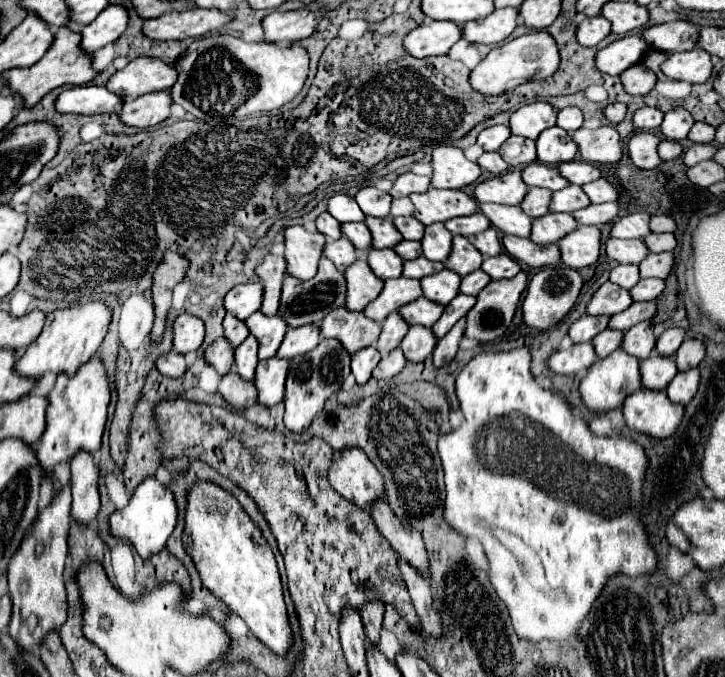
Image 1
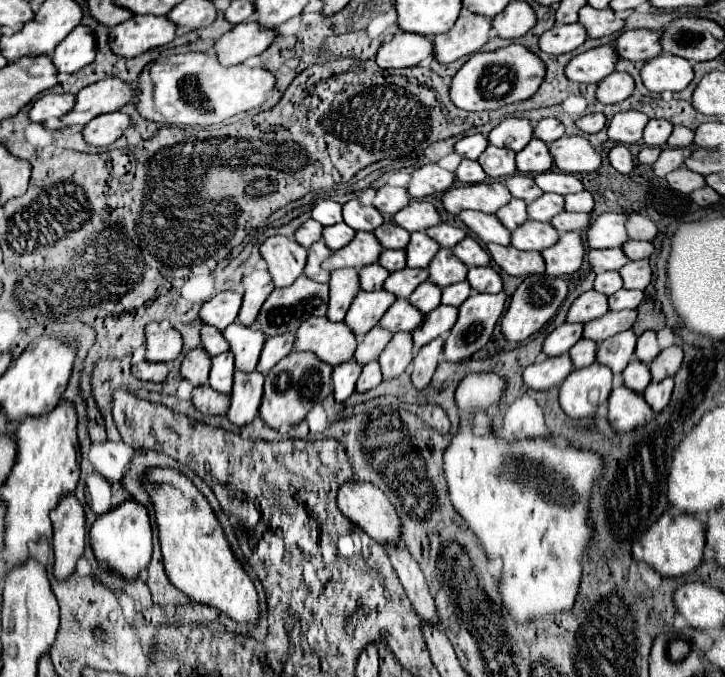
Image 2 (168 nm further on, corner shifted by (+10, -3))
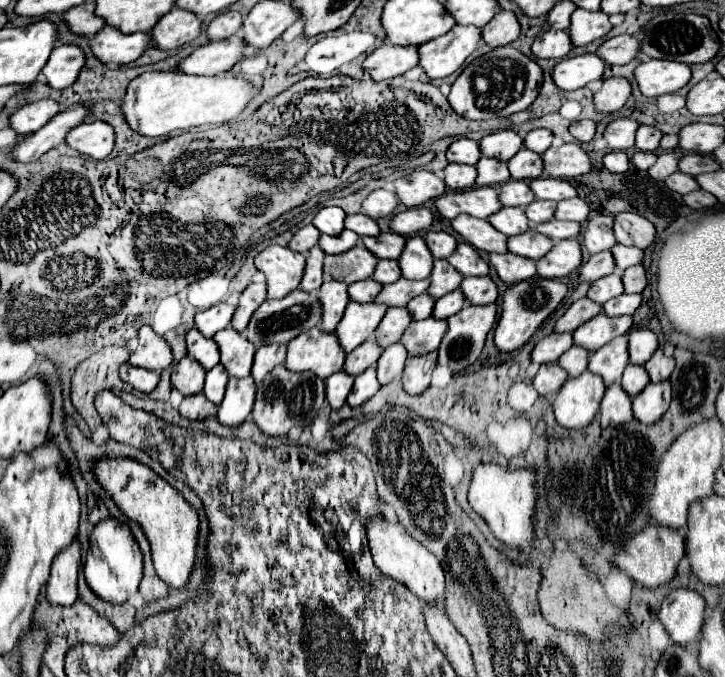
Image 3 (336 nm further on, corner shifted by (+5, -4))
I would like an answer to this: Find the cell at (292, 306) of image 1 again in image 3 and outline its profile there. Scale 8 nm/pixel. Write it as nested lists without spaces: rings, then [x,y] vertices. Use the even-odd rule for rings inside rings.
[[[293,290],[291,294],[287,294],[281,300],[265,300],[251,316],[251,322],[247,324],[245,336],[247,340],[251,340],[251,344],[255,348],[263,346],[263,344],[287,344],[289,340],[293,340],[295,336],[299,336],[303,330],[317,326],[321,320],[321,306],[319,300],[315,298],[315,294],[307,294],[303,290]]]

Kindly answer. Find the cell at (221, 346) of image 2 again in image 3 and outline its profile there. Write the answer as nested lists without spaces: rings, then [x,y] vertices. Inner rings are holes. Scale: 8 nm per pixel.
[[[191,328],[187,332],[187,356],[199,360],[199,364],[205,366],[205,370],[219,364],[219,352],[217,352],[217,346],[213,344],[215,342],[211,338],[201,336],[197,328]]]

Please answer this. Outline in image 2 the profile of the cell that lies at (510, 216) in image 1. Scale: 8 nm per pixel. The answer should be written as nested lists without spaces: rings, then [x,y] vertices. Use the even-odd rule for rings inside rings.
[[[462,211],[460,219],[466,223],[466,227],[476,233],[484,243],[498,243],[498,245],[510,245],[510,229],[502,227],[502,221],[496,215],[486,215],[482,211]]]

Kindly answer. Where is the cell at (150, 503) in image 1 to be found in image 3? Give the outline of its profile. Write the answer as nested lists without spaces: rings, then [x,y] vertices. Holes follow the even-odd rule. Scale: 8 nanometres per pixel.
[[[107,518],[93,526],[89,532],[89,552],[85,556],[83,574],[87,586],[101,600],[111,604],[123,604],[131,594],[137,592],[139,580],[143,576],[143,558],[131,530],[115,518]]]

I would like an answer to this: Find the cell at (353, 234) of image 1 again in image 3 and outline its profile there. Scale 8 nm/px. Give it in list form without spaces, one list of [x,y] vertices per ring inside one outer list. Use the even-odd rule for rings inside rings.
[[[343,230],[339,236],[327,236],[327,234],[321,234],[319,238],[319,248],[325,252],[325,254],[343,254],[347,250],[351,250],[355,244],[357,244],[359,236],[351,230]]]

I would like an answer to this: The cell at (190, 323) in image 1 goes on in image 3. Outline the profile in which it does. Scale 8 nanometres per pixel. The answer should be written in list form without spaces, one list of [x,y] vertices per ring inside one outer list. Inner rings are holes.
[[[151,326],[139,328],[139,346],[129,356],[129,364],[145,370],[165,370],[173,362],[169,344],[153,332]]]

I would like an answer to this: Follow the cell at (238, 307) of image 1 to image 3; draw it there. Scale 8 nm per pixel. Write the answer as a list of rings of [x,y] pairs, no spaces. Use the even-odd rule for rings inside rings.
[[[221,302],[221,304],[217,304],[217,306],[209,308],[209,310],[197,312],[195,326],[197,326],[197,330],[205,338],[211,338],[215,332],[219,332],[219,330],[223,330],[223,328],[229,326],[233,312],[235,312],[235,306]]]

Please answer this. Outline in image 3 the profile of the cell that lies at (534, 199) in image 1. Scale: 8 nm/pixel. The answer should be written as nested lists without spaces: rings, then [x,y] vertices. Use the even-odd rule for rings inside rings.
[[[501,208],[499,212],[491,214],[489,224],[507,236],[517,236],[529,230],[529,220],[521,208]]]

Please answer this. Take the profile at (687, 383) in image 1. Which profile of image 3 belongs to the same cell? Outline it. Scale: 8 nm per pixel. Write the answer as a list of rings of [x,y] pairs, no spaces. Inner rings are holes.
[[[667,380],[647,384],[639,392],[639,396],[631,398],[633,418],[641,424],[653,424],[667,412],[669,402],[671,402],[671,386]]]

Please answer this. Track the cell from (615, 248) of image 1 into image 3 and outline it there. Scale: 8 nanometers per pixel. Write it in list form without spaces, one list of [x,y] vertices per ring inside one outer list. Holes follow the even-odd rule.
[[[599,252],[599,254],[593,254],[589,262],[585,262],[579,268],[579,278],[585,282],[595,282],[603,276],[609,276],[611,272],[615,272],[615,260],[611,252]]]

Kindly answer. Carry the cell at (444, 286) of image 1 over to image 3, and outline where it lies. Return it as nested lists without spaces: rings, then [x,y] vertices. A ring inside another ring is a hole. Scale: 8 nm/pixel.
[[[425,292],[425,294],[421,294],[421,296],[415,296],[415,298],[407,304],[407,310],[409,310],[409,314],[411,314],[413,320],[425,320],[425,318],[431,316],[433,304],[435,304],[435,300]]]

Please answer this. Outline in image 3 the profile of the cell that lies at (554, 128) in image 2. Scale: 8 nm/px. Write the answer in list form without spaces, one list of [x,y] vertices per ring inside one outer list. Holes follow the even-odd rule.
[[[531,130],[525,138],[523,138],[523,146],[531,152],[537,152],[537,154],[543,154],[553,142],[553,134],[549,130]]]

